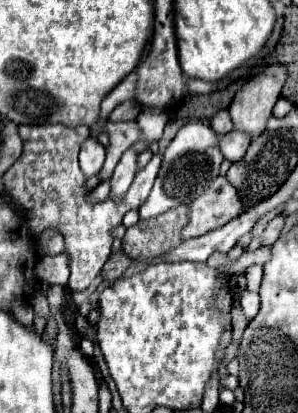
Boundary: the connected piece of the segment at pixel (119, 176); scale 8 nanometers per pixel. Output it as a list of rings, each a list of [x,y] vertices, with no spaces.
[[[128,148],[122,154],[122,158],[112,174],[112,194],[110,194],[112,198],[126,194],[126,190],[130,188],[130,184],[134,180],[134,174],[136,174],[136,162],[138,162],[138,152],[134,148]]]

